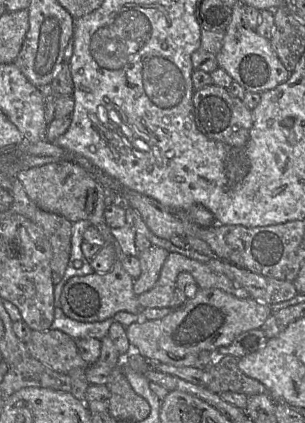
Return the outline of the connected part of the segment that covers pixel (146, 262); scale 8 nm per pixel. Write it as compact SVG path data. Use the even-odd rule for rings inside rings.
M155 245L138 252L141 274L134 281L133 290L135 294L140 295L153 288L168 255L169 251Z

